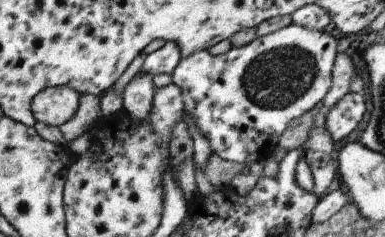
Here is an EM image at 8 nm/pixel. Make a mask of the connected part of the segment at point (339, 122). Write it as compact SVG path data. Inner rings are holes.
M349 92L337 102L337 104L329 110L327 118L325 118L325 128L329 132L329 136L333 138L333 142L340 142L349 136L359 122L363 120L367 106L365 106L365 98L362 94Z

